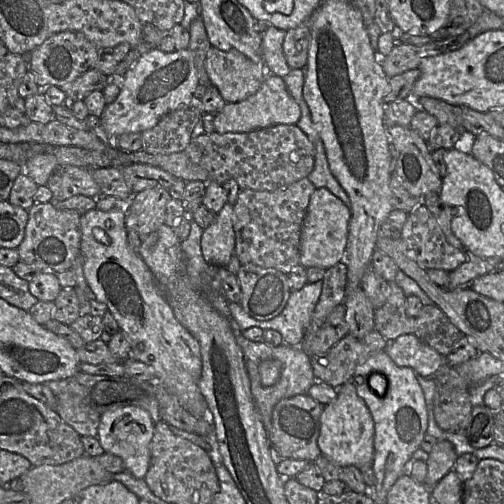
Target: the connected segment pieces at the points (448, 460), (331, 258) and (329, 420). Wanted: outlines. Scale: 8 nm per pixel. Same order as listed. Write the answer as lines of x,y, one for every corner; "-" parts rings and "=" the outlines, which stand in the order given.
440,440
429,453
427,462
427,476
423,484
432,488
446,474
454,469
458,458
454,446
447,440
=
316,188
310,197
300,239
300,264
305,268
328,269
344,261
348,242
351,210
327,188
=
353,381
337,389
337,397
324,405
320,416
318,446
332,463
338,466
355,466
372,463
374,456
374,421
365,402
357,395

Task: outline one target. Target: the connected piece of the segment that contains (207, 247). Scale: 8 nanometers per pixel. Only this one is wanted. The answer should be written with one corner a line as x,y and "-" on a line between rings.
226,202
215,221
204,229
201,251
209,265
227,267
235,251
234,205

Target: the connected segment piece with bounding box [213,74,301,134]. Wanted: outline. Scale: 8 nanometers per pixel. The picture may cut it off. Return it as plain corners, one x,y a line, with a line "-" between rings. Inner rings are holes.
269,74
254,94
239,102
226,103
222,110
214,116
213,121
215,131
223,134
250,132
276,124
296,124
300,117
300,106
289,94
283,77

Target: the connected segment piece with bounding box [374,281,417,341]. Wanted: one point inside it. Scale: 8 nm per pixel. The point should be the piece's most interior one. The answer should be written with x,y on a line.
391,321

